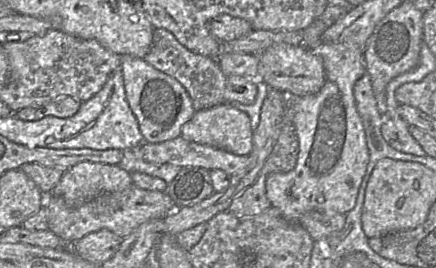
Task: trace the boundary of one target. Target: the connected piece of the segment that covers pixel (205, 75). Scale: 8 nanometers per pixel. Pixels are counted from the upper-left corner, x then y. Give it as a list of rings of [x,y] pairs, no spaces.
[[[154,28],[152,43],[144,59],[157,70],[181,83],[189,94],[196,112],[225,103],[227,77],[223,74],[218,60],[187,49],[170,31]]]

